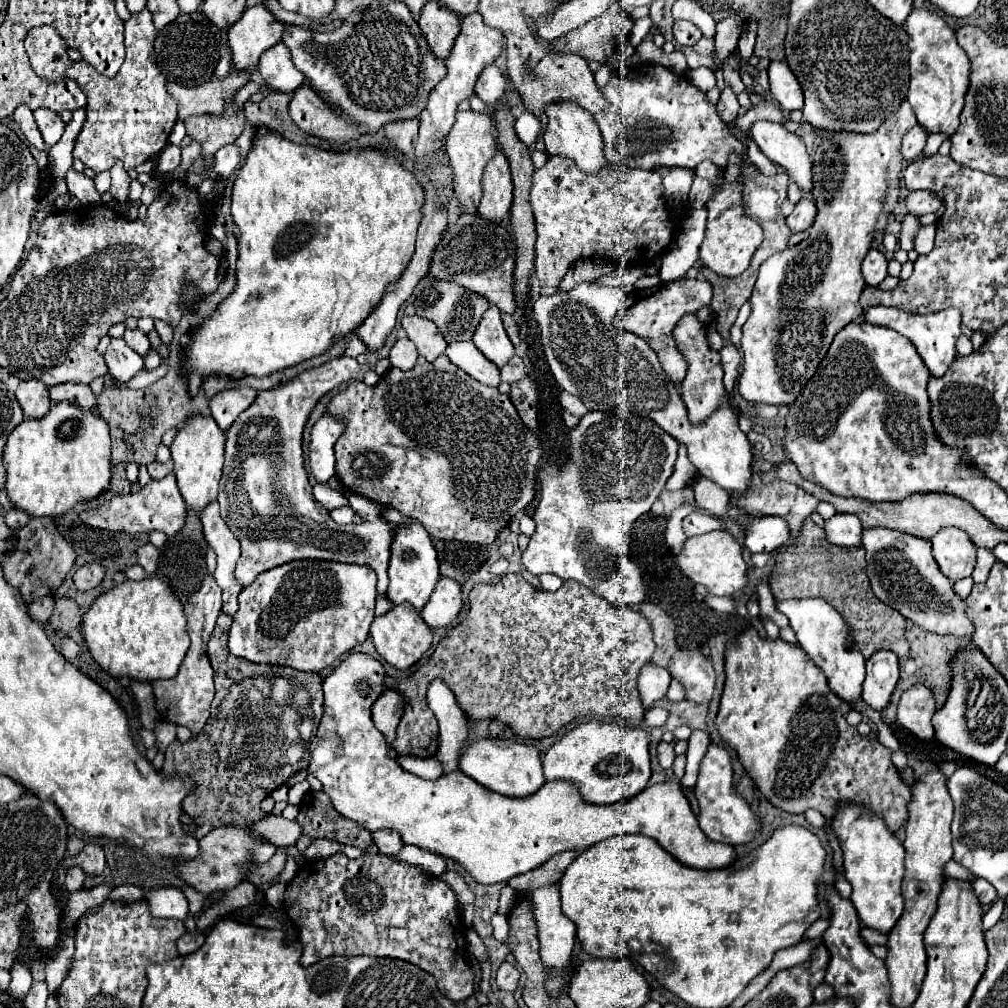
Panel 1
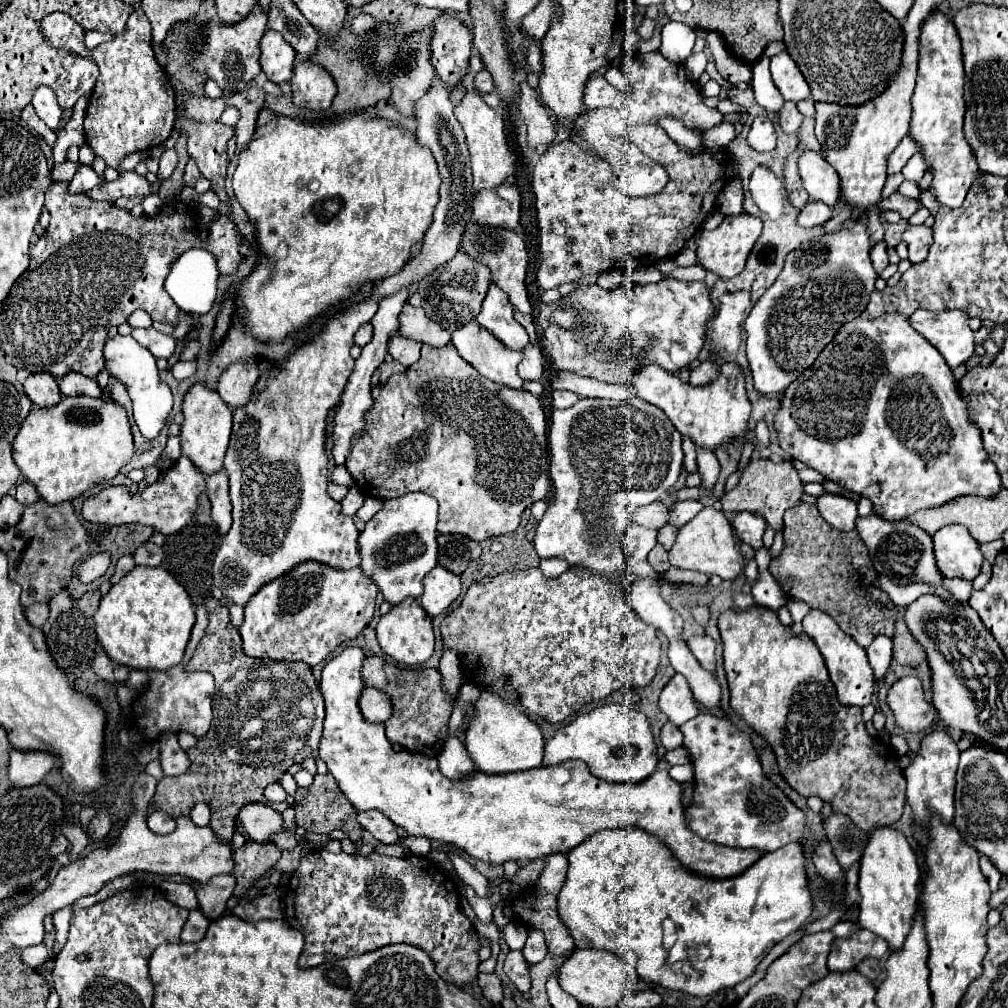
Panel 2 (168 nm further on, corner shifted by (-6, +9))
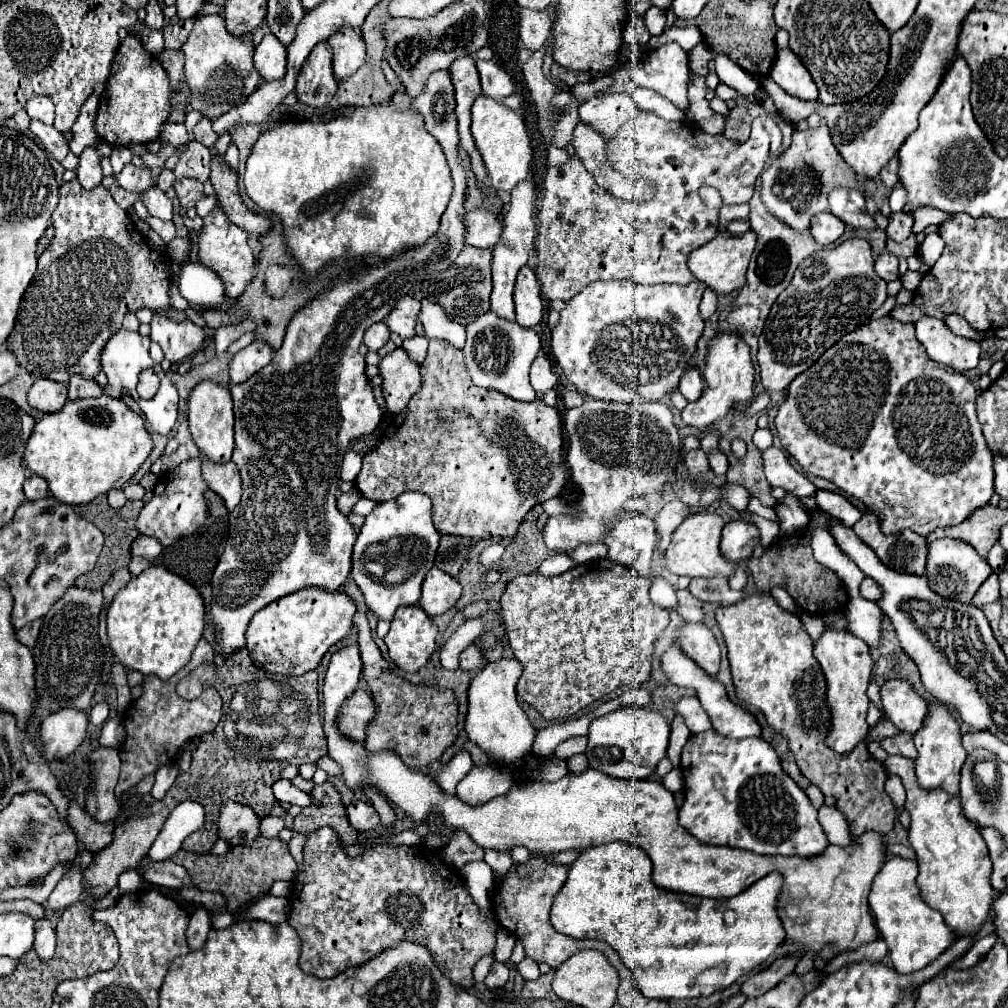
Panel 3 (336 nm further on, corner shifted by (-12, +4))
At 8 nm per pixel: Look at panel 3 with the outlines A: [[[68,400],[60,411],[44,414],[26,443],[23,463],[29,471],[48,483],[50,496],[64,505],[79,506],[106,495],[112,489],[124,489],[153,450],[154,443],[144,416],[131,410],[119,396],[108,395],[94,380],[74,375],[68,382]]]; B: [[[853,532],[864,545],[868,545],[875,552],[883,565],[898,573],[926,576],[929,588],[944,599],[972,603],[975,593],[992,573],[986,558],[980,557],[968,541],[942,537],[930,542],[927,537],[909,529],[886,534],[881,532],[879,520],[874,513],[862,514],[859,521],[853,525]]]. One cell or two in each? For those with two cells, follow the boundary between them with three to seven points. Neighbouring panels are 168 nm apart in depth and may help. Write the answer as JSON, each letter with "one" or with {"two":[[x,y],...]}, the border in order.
{"A":{"two":[[105,393],[95,397],[68,400]]},"B":{"two":[[929,541],[925,566],[926,575]]}}

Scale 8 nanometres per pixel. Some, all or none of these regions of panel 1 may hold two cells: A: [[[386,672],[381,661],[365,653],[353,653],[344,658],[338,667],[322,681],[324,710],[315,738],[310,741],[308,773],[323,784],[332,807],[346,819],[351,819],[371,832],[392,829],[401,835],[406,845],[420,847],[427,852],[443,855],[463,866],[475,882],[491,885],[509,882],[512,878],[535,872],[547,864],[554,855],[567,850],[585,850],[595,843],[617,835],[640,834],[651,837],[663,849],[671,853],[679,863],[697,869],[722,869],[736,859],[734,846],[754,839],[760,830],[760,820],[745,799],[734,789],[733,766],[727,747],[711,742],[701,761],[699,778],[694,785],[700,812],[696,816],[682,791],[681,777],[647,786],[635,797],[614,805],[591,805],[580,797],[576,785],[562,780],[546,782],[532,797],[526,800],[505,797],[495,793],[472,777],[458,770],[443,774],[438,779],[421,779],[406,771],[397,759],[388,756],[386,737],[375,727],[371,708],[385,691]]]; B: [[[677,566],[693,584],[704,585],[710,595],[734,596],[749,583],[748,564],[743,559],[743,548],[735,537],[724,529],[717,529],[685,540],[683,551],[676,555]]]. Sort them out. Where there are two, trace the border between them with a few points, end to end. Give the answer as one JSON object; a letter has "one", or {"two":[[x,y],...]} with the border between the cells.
{"A":{"two":[[698,816],[697,822],[700,828],[712,840],[728,843],[733,846]]},"B":"one"}

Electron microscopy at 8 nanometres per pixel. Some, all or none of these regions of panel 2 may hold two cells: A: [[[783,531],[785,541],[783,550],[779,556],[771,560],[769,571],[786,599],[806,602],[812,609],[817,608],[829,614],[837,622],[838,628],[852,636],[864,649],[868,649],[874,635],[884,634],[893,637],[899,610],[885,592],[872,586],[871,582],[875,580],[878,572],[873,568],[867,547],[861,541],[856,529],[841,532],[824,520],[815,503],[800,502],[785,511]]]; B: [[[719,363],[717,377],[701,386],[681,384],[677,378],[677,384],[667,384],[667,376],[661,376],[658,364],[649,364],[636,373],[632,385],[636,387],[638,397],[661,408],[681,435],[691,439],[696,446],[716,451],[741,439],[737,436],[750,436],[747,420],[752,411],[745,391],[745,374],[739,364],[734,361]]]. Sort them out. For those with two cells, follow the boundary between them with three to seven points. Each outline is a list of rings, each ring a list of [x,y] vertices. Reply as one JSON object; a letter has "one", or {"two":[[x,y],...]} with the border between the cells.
{"A":"one","B":"one"}

